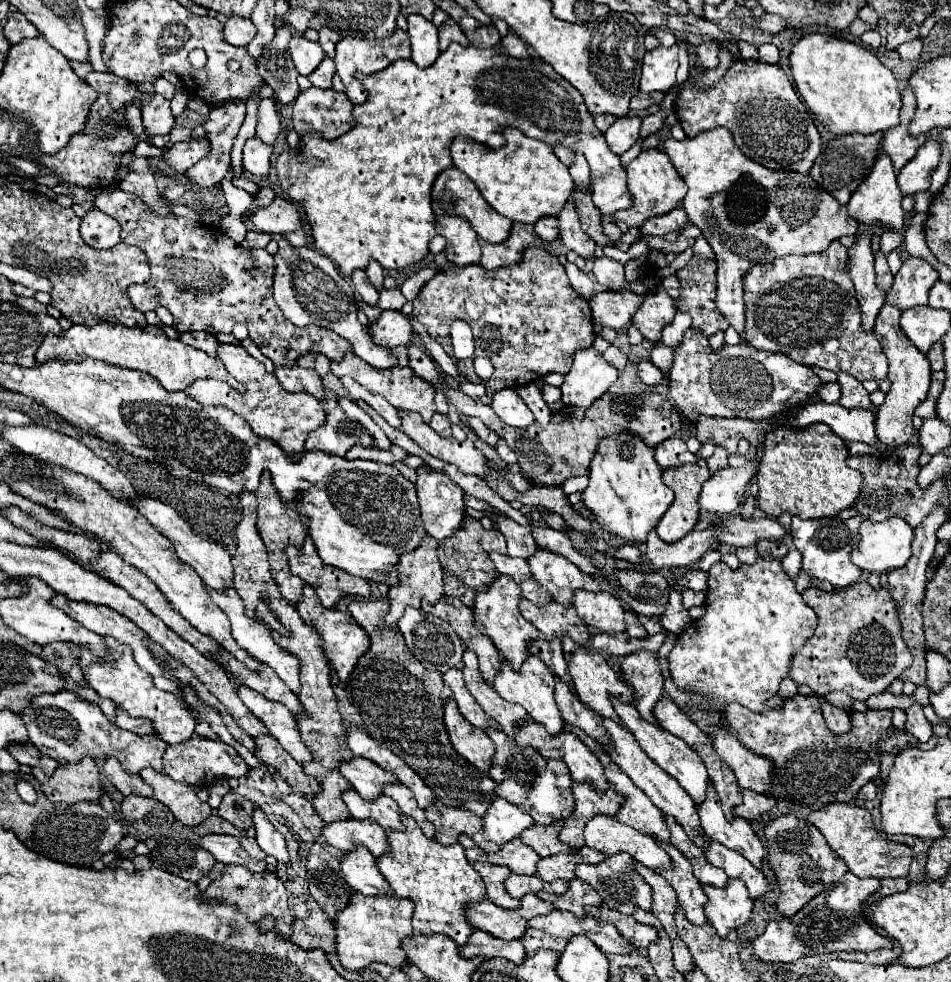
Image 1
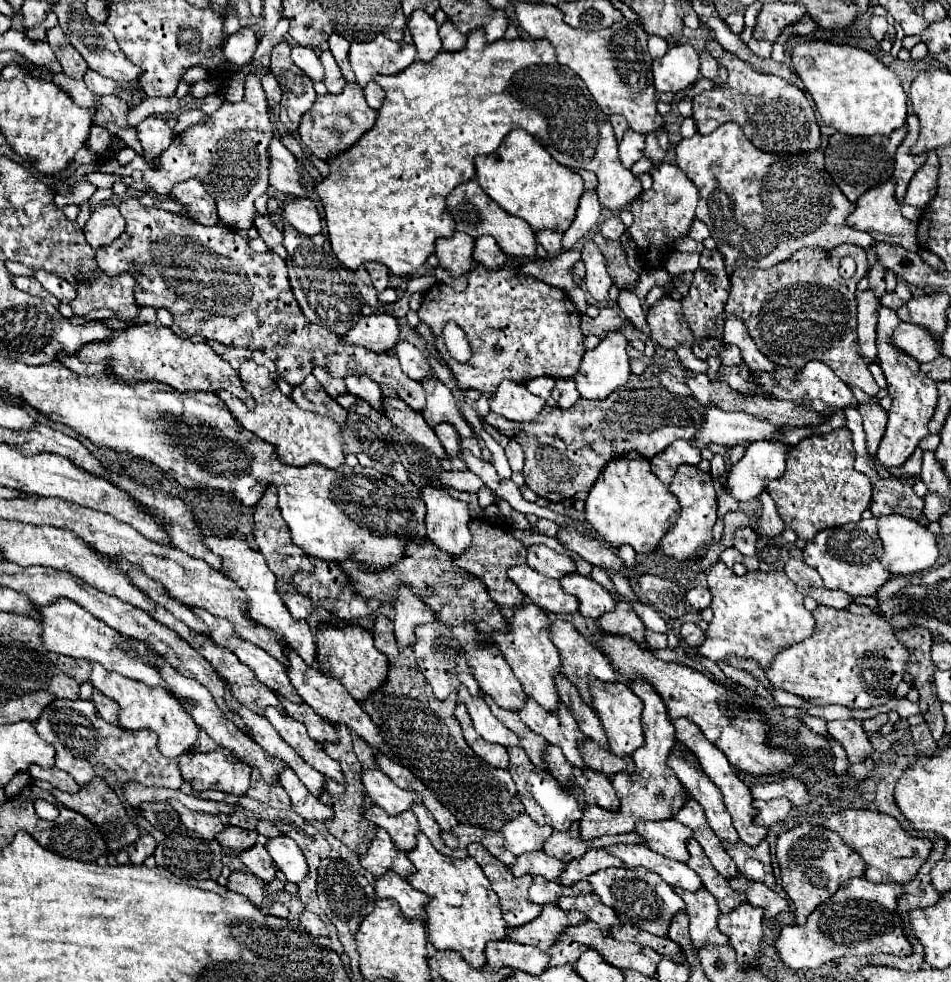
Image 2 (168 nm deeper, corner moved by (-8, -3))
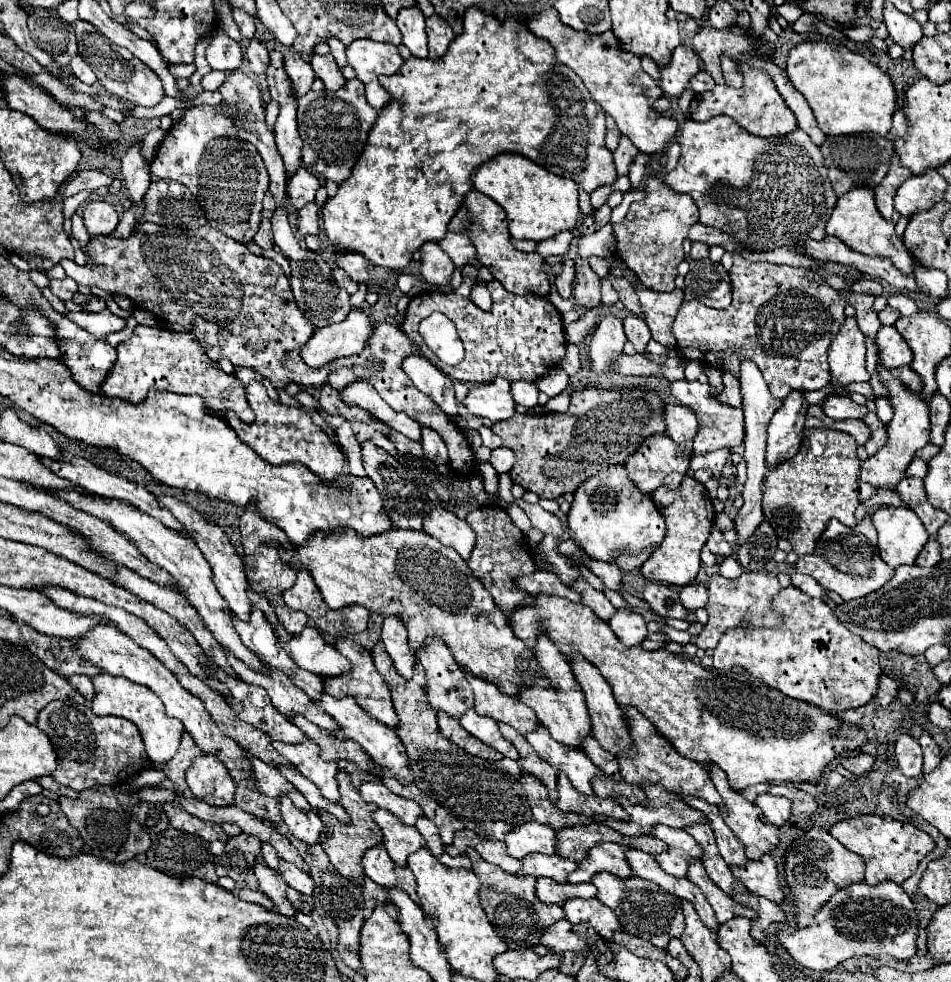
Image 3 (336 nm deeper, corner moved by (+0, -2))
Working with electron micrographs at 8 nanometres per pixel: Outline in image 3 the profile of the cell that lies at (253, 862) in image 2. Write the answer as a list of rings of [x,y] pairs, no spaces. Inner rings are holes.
[[[257,854],[257,858],[255,858],[253,872],[255,872],[257,880],[259,880],[259,890],[273,900],[275,908],[277,908],[281,914],[285,914],[285,916],[293,916],[295,910],[293,910],[291,902],[287,902],[287,898],[285,898],[287,882],[281,878],[281,874],[279,874],[277,870],[273,870],[273,868],[269,868],[269,866],[265,864],[265,860],[263,860],[261,854]]]

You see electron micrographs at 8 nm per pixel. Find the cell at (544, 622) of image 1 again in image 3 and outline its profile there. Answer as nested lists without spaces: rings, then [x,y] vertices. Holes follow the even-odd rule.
[[[571,654],[569,658],[571,670],[585,694],[585,702],[587,702],[587,710],[589,710],[589,718],[591,718],[591,732],[597,738],[597,742],[611,754],[619,754],[619,752],[627,752],[629,750],[629,732],[623,726],[623,716],[621,710],[615,702],[613,690],[609,686],[609,682],[601,676],[601,672],[597,670],[597,666],[593,666],[591,662],[587,662],[587,658],[583,658],[581,654]]]

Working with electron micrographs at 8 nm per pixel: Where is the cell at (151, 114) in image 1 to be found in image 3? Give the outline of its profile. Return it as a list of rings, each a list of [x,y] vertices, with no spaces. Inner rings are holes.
[[[133,140],[129,144],[127,152],[121,158],[121,166],[123,166],[123,180],[125,180],[125,186],[129,190],[133,204],[141,204],[141,200],[147,192],[147,186],[151,182],[149,162],[143,156],[143,142],[141,140]]]

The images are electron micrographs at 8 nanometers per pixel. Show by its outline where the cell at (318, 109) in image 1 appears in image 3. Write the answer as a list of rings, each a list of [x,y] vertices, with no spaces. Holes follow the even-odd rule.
[[[357,78],[347,80],[345,86],[339,88],[337,92],[311,90],[305,96],[301,96],[297,108],[297,124],[299,124],[299,136],[303,140],[301,154],[305,168],[313,174],[319,174],[321,178],[333,180],[335,184],[345,182],[367,142],[367,134],[373,128],[375,120],[377,120],[377,110],[373,110],[367,104],[365,88]]]

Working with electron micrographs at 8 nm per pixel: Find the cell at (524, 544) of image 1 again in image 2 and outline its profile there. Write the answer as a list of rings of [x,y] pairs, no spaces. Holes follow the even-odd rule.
[[[545,545],[527,547],[527,565],[551,579],[561,579],[565,575],[577,573],[575,561],[569,555],[557,553],[555,549],[549,549]]]

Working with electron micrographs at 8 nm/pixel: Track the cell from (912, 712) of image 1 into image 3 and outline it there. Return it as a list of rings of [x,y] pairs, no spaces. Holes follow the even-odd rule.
[[[901,734],[895,742],[895,756],[899,762],[899,768],[905,772],[905,776],[917,778],[923,774],[923,750],[919,746],[919,740],[911,734]]]

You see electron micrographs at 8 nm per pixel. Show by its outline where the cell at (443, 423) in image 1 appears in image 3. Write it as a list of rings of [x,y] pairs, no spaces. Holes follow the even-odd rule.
[[[423,426],[423,430],[421,430],[421,446],[423,446],[425,456],[429,460],[433,460],[435,464],[447,464],[449,462],[449,454],[447,454],[447,446],[445,446],[443,438],[427,426]]]

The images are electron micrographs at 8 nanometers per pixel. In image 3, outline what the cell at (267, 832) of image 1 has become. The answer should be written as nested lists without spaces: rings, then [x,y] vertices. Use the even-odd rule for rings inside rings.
[[[279,858],[279,874],[297,892],[303,892],[303,894],[309,894],[309,896],[313,894],[313,880],[311,880],[311,876],[307,872],[303,872],[299,866]]]

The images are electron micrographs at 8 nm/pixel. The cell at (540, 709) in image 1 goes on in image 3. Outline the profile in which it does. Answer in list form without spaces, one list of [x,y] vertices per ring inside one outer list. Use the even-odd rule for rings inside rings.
[[[539,722],[535,730],[525,734],[527,742],[535,748],[535,752],[545,758],[555,770],[561,770],[567,774],[571,784],[583,792],[583,794],[593,794],[591,790],[591,778],[601,774],[601,770],[587,758],[587,754],[579,748],[565,746],[557,740],[551,738],[549,730]]]

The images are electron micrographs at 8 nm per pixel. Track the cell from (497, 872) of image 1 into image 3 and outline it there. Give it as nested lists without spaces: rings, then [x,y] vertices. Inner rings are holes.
[[[469,848],[467,856],[473,860],[473,872],[481,880],[481,890],[479,890],[481,906],[483,906],[489,922],[493,924],[497,934],[507,942],[509,948],[513,948],[513,950],[531,948],[533,944],[539,942],[541,930],[545,930],[545,926],[563,918],[563,910],[559,904],[537,902],[537,896],[533,894],[533,886],[535,886],[533,876],[507,874],[499,866],[489,864],[487,860],[481,860],[475,848]]]

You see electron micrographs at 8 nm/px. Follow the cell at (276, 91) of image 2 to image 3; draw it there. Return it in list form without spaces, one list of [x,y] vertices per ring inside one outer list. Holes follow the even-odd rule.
[[[255,36],[251,40],[251,44],[247,46],[245,54],[247,54],[247,60],[249,60],[251,70],[255,72],[255,76],[263,78],[267,74],[267,68],[269,68],[269,50],[265,48],[265,44],[261,42],[259,36]]]

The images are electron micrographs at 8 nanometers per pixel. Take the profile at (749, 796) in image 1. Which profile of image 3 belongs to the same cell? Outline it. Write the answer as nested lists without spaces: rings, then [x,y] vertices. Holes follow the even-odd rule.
[[[759,794],[755,804],[763,810],[765,822],[773,826],[783,826],[791,816],[791,802],[783,796],[771,796],[771,794]]]

